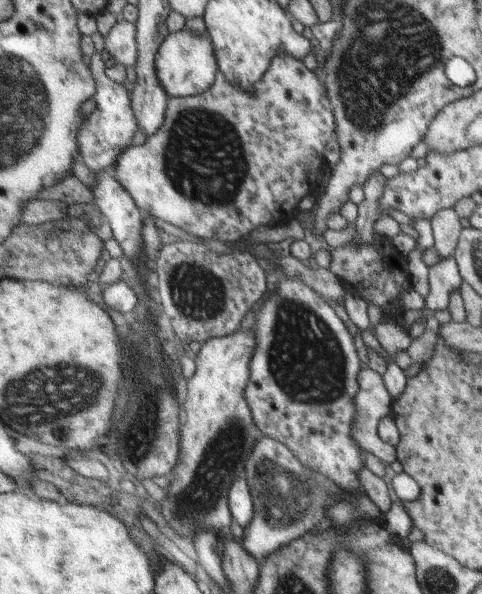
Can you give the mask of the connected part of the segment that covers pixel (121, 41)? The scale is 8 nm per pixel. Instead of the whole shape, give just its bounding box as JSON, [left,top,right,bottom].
[99,18,138,66]

